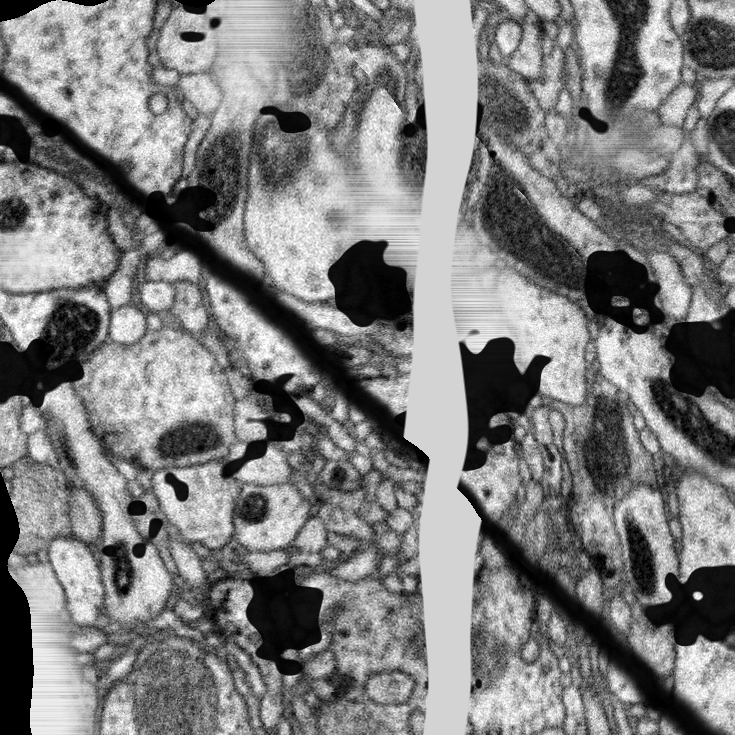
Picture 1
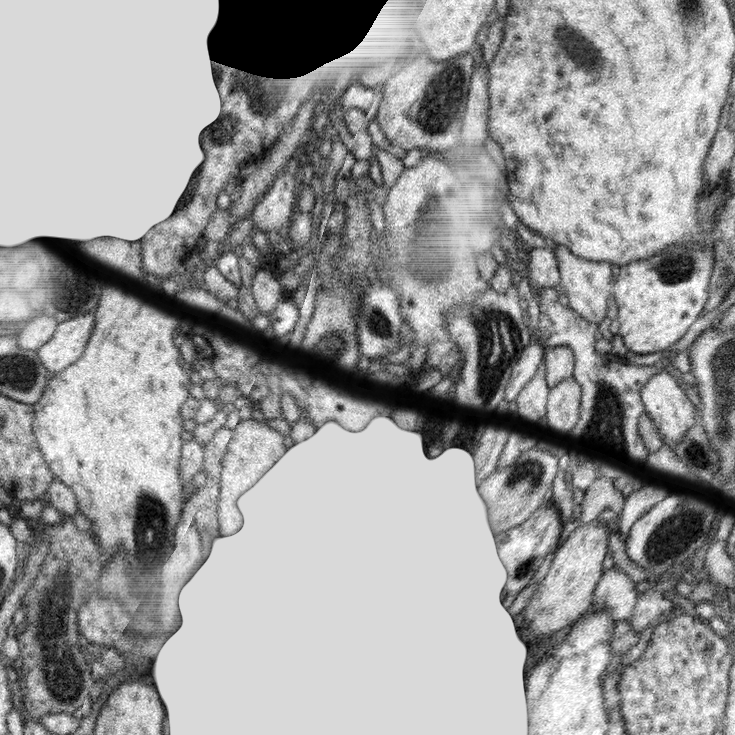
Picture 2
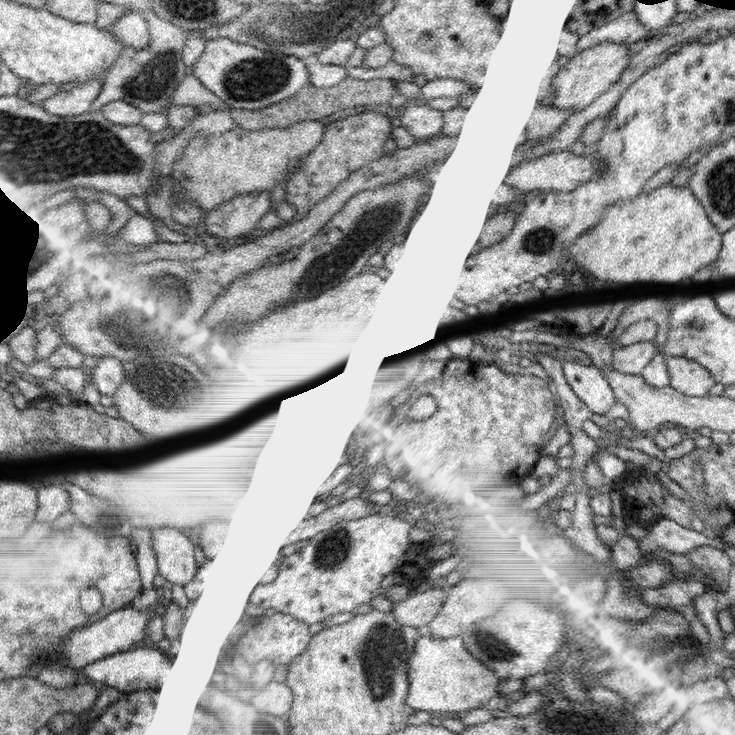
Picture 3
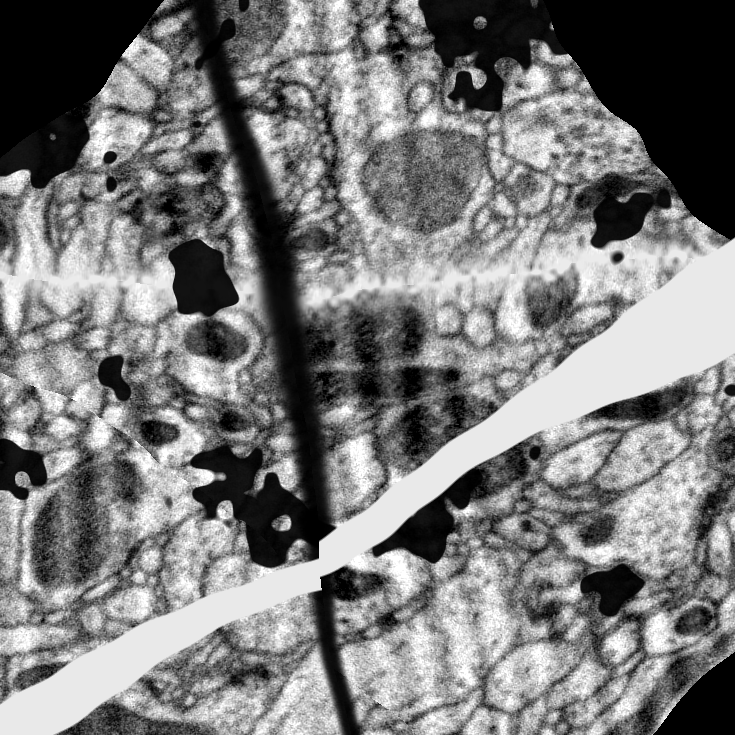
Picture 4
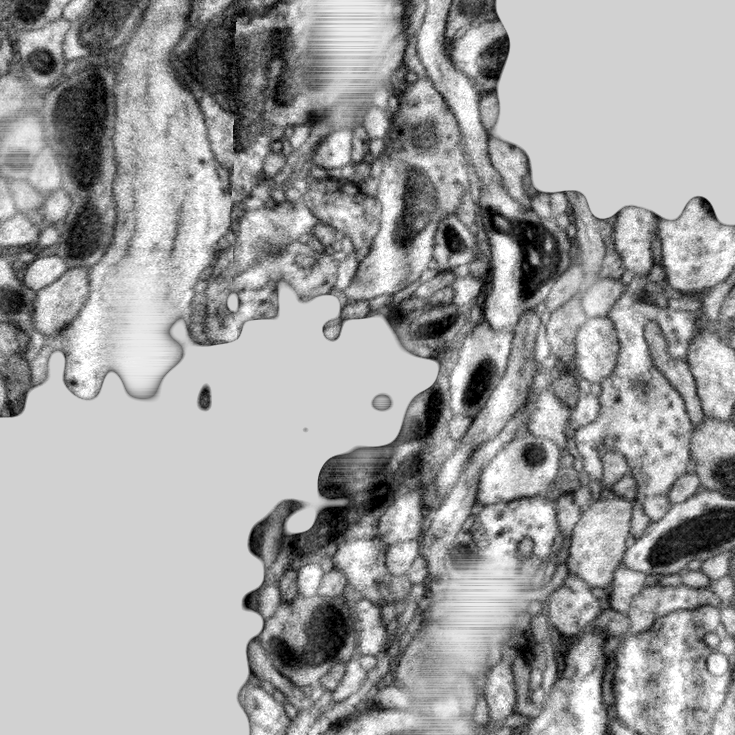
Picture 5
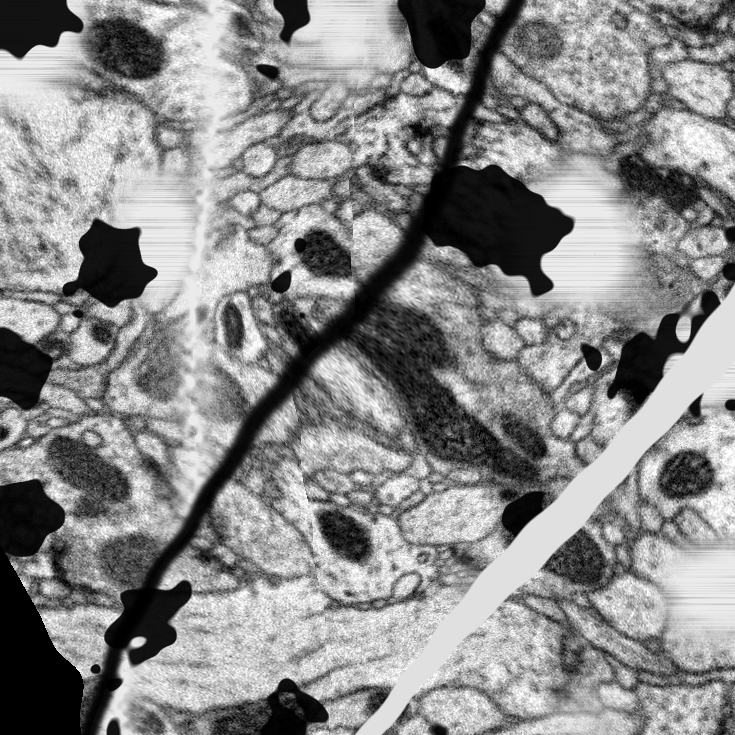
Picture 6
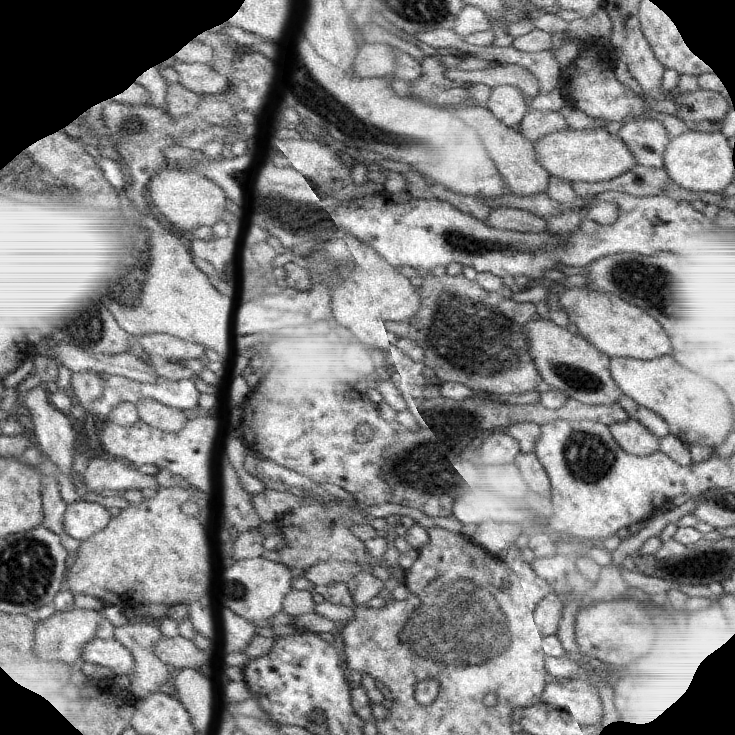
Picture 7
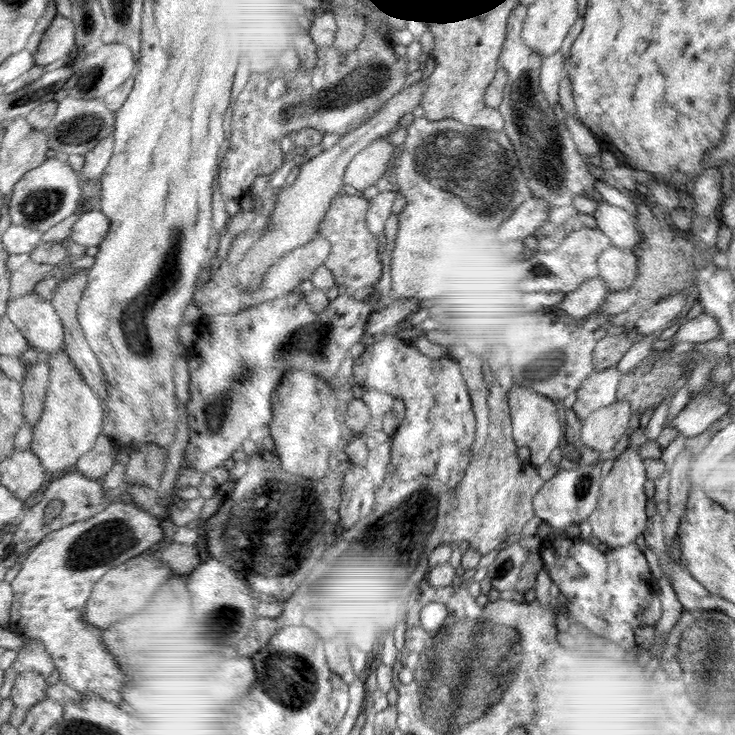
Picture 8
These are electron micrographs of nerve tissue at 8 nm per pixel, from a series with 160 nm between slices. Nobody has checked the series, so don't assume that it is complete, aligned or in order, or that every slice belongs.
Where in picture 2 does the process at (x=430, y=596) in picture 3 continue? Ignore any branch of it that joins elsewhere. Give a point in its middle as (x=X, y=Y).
(x=531, y=404)

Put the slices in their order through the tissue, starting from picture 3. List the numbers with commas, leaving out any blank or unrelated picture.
3, 1, 7, 8, 4, 6, 5, 2

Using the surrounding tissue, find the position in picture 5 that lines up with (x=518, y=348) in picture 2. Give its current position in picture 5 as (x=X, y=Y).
(x=562, y=269)

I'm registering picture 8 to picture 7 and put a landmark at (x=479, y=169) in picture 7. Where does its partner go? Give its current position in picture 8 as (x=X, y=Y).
(x=124, y=377)

